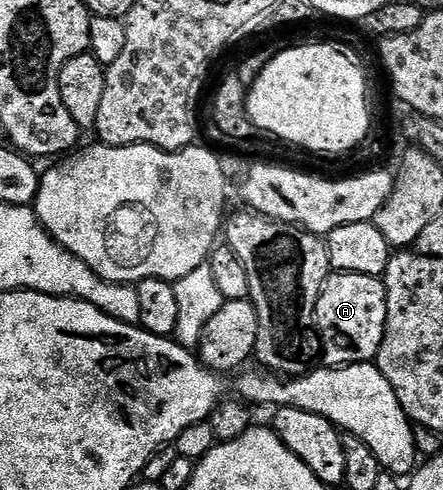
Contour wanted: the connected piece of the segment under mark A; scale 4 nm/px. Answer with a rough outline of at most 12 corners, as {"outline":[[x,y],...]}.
{"outline":[[333,272],[317,303],[330,365],[376,361],[384,279]]}

